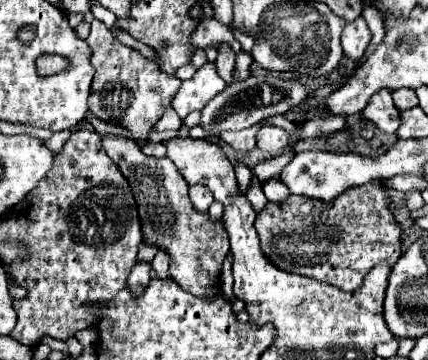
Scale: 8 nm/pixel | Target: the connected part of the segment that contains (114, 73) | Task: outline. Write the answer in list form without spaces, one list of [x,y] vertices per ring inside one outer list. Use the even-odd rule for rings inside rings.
[[[101,21],[91,23],[87,43],[91,47],[91,65],[95,67],[95,77],[89,95],[89,111],[101,121],[131,131],[137,143],[143,145],[151,127],[161,119],[173,95],[177,93],[181,81],[177,77],[161,73],[159,67],[147,57],[143,57],[137,49],[119,43],[107,29],[107,25],[103,25]]]

